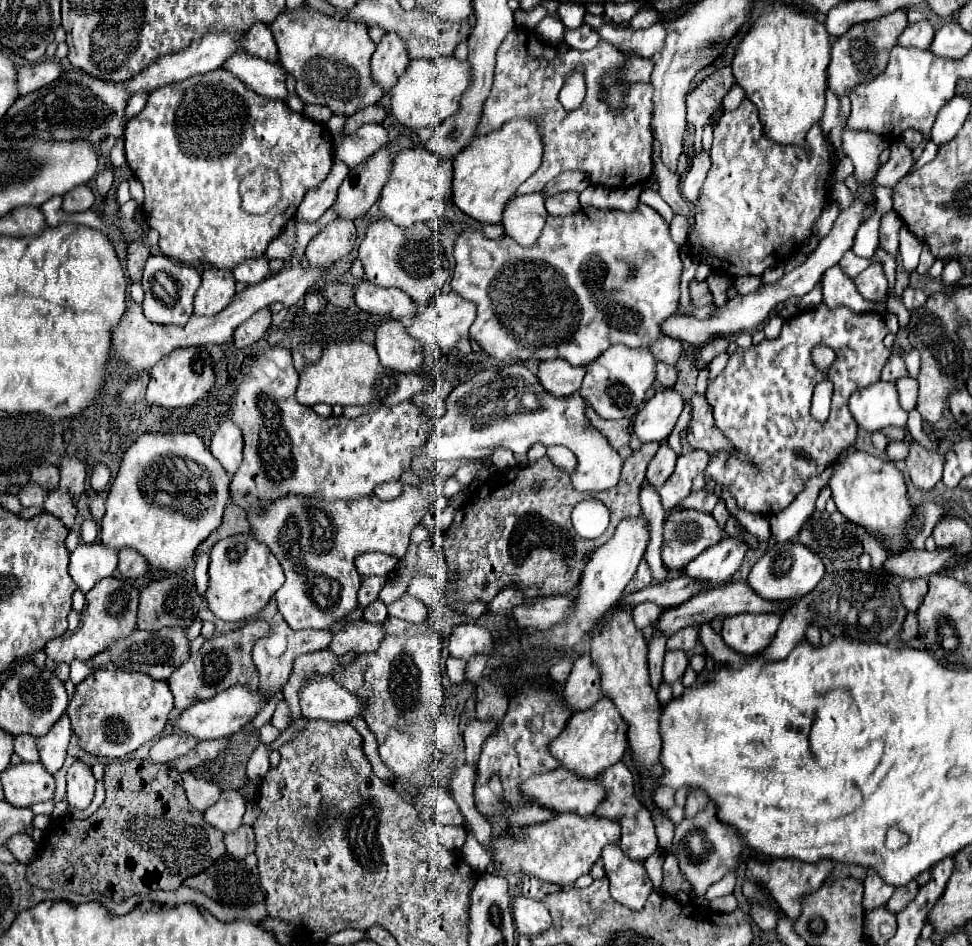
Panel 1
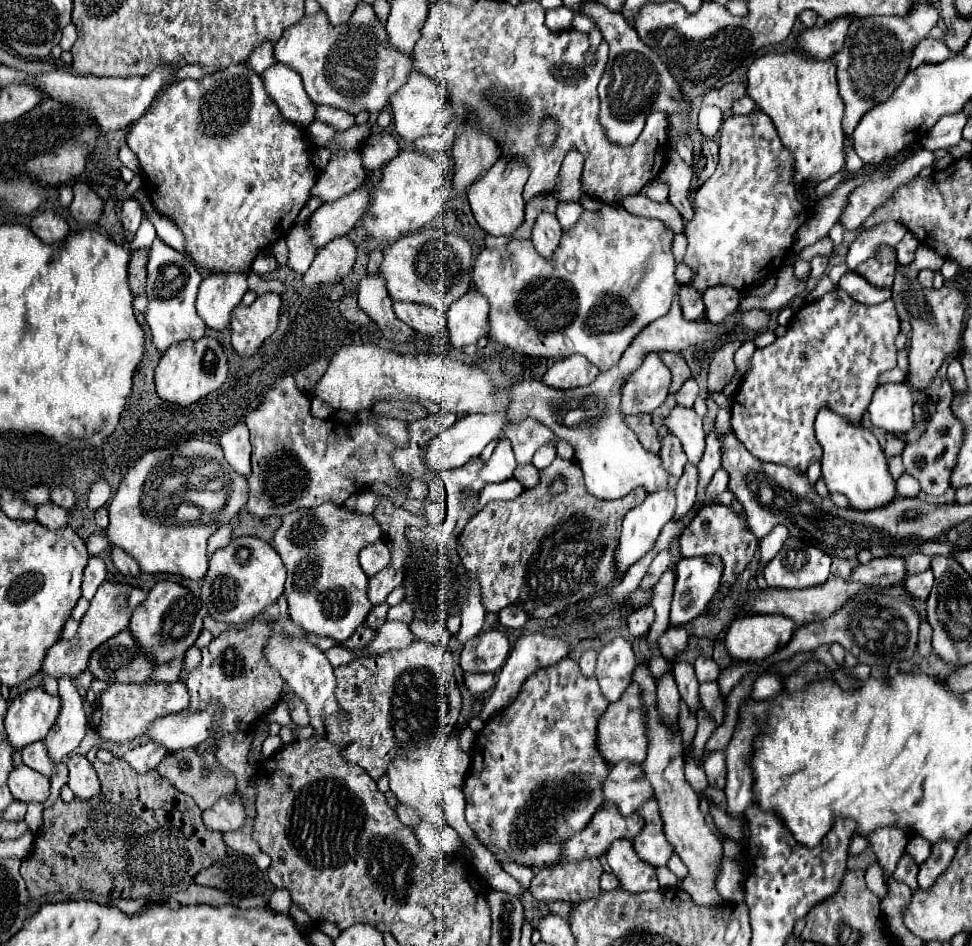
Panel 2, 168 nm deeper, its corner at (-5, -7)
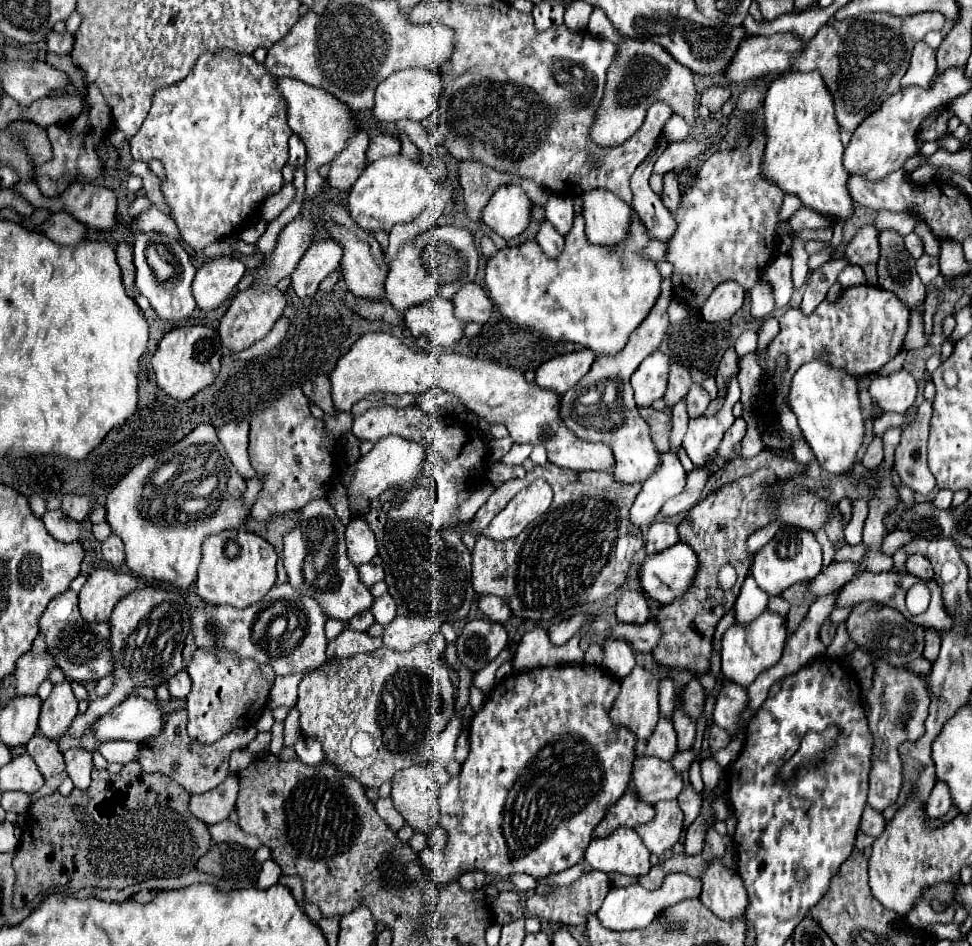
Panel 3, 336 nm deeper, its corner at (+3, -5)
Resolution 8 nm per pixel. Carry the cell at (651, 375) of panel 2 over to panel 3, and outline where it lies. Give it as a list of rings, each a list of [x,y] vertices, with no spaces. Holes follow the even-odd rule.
[[[655,351],[631,375],[631,387],[635,391],[635,403],[639,407],[649,407],[653,401],[665,395],[669,363],[671,359],[665,353]]]

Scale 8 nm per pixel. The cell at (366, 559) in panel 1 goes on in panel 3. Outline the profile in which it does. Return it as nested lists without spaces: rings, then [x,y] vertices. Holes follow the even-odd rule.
[[[363,517],[351,519],[351,523],[347,525],[345,539],[347,539],[347,555],[357,567],[363,563],[369,563],[377,555],[375,535],[371,533]]]

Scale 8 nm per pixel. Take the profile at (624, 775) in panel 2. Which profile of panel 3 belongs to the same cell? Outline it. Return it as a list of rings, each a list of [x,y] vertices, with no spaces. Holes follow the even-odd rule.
[[[637,755],[633,759],[631,787],[635,787],[639,801],[655,805],[657,801],[677,799],[679,791],[683,789],[683,777],[675,773],[671,763],[657,757]]]

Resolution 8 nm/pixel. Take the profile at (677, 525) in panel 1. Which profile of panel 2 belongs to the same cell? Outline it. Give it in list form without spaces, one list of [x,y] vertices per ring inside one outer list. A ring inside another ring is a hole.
[[[721,503],[705,505],[697,513],[697,517],[691,521],[691,525],[679,537],[681,555],[687,555],[687,557],[691,557],[691,555],[719,555],[723,559],[723,565],[725,565],[725,595],[731,591],[731,585],[737,581],[737,577],[743,573],[743,569],[753,559],[757,547],[759,547],[759,539],[749,529],[745,517],[735,513],[733,507],[725,507]]]

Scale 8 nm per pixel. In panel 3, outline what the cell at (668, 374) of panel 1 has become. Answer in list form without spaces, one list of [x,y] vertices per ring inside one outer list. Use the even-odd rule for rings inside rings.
[[[691,385],[691,389],[687,391],[687,397],[685,397],[685,403],[687,403],[689,417],[701,417],[709,405],[709,395],[701,385]]]

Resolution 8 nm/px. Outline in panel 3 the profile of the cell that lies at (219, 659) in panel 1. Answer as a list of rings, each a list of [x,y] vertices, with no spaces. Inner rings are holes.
[[[197,649],[193,659],[187,663],[185,671],[191,677],[191,693],[187,695],[187,713],[189,713],[189,725],[187,731],[193,741],[199,743],[215,743],[223,735],[239,729],[239,727],[249,727],[255,723],[257,713],[261,715],[263,709],[267,707],[269,699],[269,689],[273,687],[275,681],[275,671],[269,665],[259,665],[257,661],[251,659],[239,659],[235,653],[229,649]]]

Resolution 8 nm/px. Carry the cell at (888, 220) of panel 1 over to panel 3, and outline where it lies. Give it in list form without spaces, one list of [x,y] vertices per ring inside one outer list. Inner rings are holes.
[[[909,233],[905,237],[905,245],[907,245],[907,251],[911,253],[911,257],[919,259],[923,255],[923,243],[921,243],[921,239],[915,233]]]

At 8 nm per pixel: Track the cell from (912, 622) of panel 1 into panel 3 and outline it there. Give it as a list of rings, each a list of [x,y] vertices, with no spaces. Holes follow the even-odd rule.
[[[925,629],[925,649],[923,649],[923,657],[933,663],[933,661],[937,659],[939,647],[941,647],[939,631],[935,631],[935,629]]]

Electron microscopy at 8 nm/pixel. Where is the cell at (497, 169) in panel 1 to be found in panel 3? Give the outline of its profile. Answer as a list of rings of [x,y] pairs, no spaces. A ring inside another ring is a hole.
[[[499,185],[495,193],[489,197],[487,205],[483,207],[481,221],[505,239],[513,239],[525,231],[529,225],[529,211],[531,199],[523,191],[521,185]]]

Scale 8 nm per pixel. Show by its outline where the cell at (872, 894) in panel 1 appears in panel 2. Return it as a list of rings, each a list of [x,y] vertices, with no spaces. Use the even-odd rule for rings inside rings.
[[[877,827],[879,831],[875,831],[869,839],[875,855],[877,855],[877,861],[881,863],[883,871],[889,871],[893,873],[895,867],[897,867],[897,861],[901,859],[901,853],[903,853],[903,847],[907,845],[907,835],[897,829],[897,827]]]

